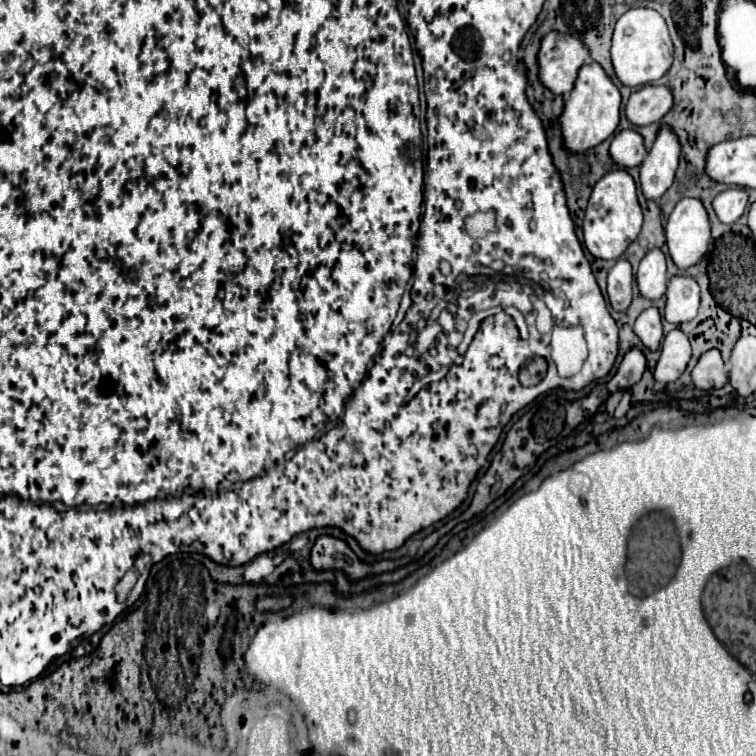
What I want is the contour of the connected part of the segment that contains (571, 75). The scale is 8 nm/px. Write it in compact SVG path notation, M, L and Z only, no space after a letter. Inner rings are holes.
M560 32L546 34L538 52L542 84L554 94L566 96L572 92L572 84L576 84L576 76L588 58L588 50L574 36Z

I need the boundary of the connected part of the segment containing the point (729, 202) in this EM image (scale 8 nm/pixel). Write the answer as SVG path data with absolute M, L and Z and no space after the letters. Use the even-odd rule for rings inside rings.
M728 188L714 198L712 206L720 222L734 224L748 206L748 192L744 188Z

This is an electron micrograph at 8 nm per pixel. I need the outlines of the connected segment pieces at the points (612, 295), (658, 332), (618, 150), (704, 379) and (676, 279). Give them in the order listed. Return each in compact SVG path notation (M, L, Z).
M616 260L608 272L608 300L614 310L624 312L633 299L634 274L628 260Z
M650 306L634 322L634 332L640 336L642 344L650 350L656 350L664 338L662 334L662 316L660 310Z
M636 130L618 132L610 144L610 156L618 166L624 166L624 168L640 166L646 156L644 138Z
M716 348L704 352L698 360L698 364L692 370L692 382L700 390L710 390L710 388L722 388L726 384L726 370L724 370L724 360Z
M672 276L666 290L664 318L672 324L692 320L700 304L700 286L690 276Z

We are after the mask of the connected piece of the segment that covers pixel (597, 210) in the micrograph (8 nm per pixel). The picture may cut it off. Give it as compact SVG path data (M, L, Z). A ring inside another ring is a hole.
M612 170L604 174L590 196L584 216L584 246L594 258L616 260L630 242L636 240L642 226L642 208L638 204L638 192L634 178L626 170Z

